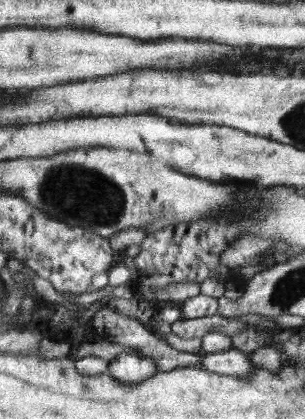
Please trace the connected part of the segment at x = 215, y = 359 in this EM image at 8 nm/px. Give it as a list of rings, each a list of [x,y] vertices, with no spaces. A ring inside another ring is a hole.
[[[232,347],[223,352],[206,354],[201,359],[201,367],[210,370],[212,373],[222,375],[247,376],[256,369],[256,366],[252,365],[249,358],[250,354]]]

